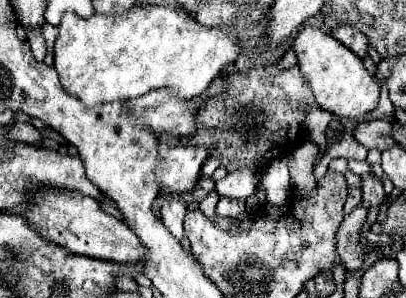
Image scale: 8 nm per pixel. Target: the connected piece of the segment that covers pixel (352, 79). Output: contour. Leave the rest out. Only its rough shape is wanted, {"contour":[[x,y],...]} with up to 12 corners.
{"contour":[[319,28],[293,40],[301,74],[323,110],[371,112],[377,82],[361,58]]}

